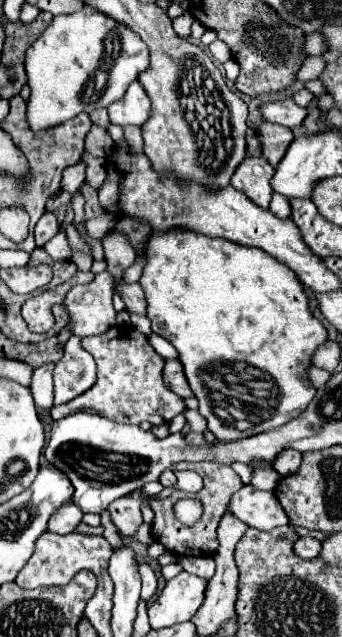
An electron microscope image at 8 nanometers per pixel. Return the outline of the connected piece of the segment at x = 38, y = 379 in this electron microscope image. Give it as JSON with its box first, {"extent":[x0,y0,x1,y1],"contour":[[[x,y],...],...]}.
{"extent":[29,364,53,410],"contour":[[[45,364],[33,372],[29,390],[33,394],[35,406],[39,410],[51,410],[53,406],[53,380],[51,380],[53,364]]]}

